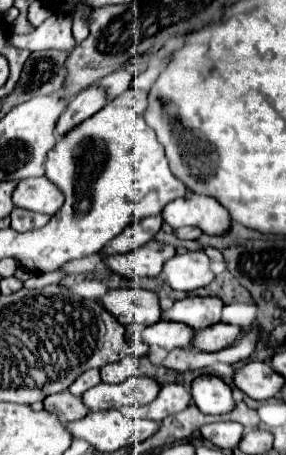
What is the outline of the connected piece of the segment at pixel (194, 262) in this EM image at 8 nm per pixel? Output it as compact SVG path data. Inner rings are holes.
M202 251L178 253L164 265L162 273L166 275L166 281L172 289L186 291L186 293L206 287L214 279L210 261Z

